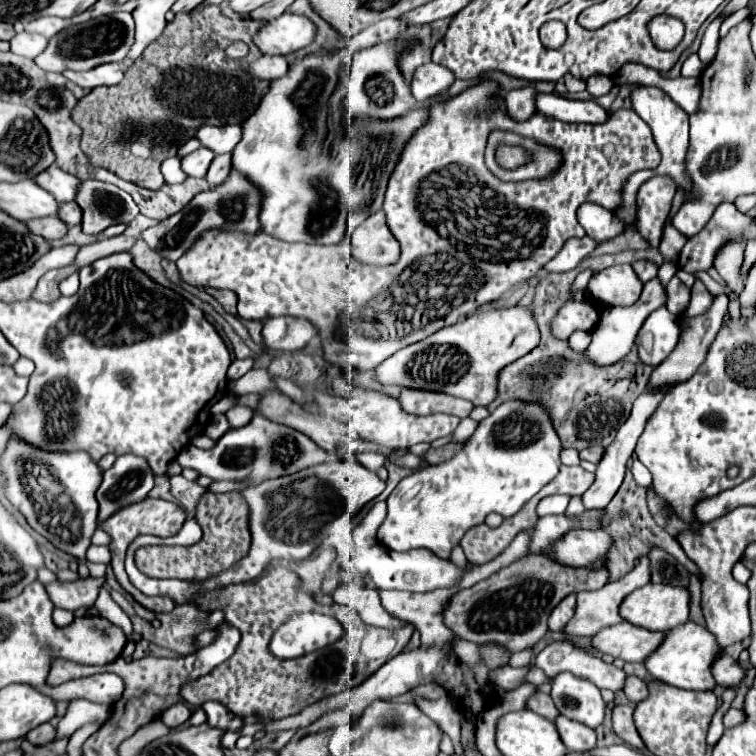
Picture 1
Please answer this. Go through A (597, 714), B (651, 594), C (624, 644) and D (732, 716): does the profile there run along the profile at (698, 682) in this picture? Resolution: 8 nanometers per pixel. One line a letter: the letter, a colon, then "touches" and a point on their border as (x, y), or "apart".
A: apart
B: touches (675, 625)
C: touches (655, 649)
D: apart

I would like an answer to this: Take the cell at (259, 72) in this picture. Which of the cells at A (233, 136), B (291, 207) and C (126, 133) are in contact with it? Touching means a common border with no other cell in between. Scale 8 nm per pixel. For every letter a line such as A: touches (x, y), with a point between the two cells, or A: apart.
A: apart
B: touches (284, 74)
C: touches (251, 75)

